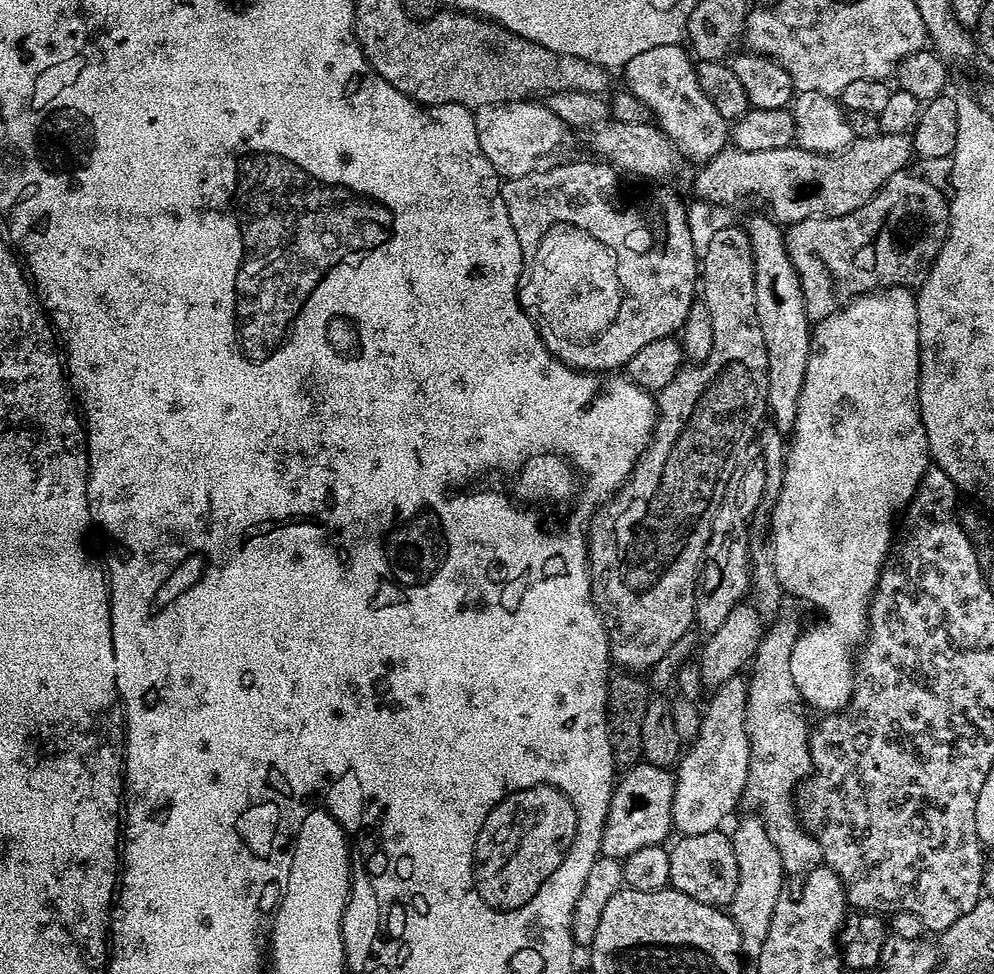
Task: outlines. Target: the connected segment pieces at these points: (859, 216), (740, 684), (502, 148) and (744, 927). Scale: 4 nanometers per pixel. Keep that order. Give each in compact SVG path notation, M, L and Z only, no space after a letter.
M912 170L894 174L874 194L874 198L866 202L866 206L858 206L858 210L850 214L815 216L787 225L788 253L802 282L804 310L809 321L822 321L867 292L882 288L916 286L928 275L933 262L938 258L938 250L942 250L948 237L950 200L945 193L943 196L936 189L939 187L931 179L920 176L915 176Z
M743 675L731 676L722 687L715 689L708 709L703 709L700 718L700 729L695 740L687 745L674 768L676 785L674 786L674 802L672 803L672 823L677 833L689 836L690 834L706 834L717 831L720 824L740 804L747 782L747 771L750 770L750 742L746 732L746 712L748 681Z
M531 100L487 104L473 113L479 148L503 179L524 177L535 171L540 159L560 149L570 135L566 124L546 104Z
M759 815L746 817L736 829L731 829L730 835L734 854L738 858L738 890L734 890L730 915L740 931L743 955L755 958L762 950L762 942L766 942L770 918L774 918L774 906L778 906L785 891L786 873L782 866L782 854L778 854L778 846L770 842L770 834L766 834L766 826Z

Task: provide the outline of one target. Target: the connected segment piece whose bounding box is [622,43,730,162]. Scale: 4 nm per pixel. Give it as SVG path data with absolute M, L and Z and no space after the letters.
M683 43L650 46L650 50L642 50L642 54L630 58L630 62L623 65L622 72L627 90L649 108L660 131L675 142L681 157L707 162L729 143L729 121L724 120L714 102L702 94L696 64Z

